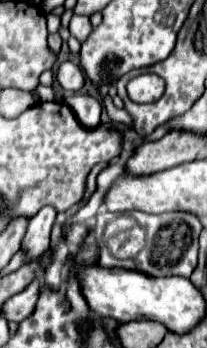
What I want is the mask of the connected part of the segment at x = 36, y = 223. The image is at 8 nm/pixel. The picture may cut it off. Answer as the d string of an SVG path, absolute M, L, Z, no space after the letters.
M44 206L34 218L30 218L28 232L24 236L24 250L28 252L28 262L38 258L50 246L50 230L56 220L56 210L52 206Z

